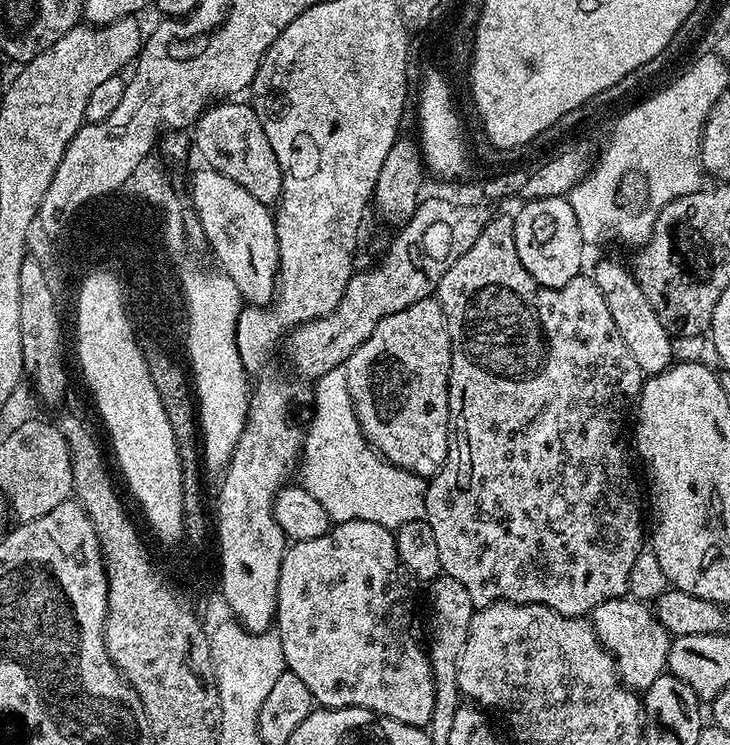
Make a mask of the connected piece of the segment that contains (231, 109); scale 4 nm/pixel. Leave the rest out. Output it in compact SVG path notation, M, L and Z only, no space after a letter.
M216 102L201 112L196 119L194 148L200 151L207 167L218 174L226 174L230 182L238 182L242 190L254 194L258 202L269 206L277 203L282 186L283 174L278 166L278 158L274 158L274 150L270 146L270 138L266 138L266 130L262 130L262 122L258 122L258 114L254 114L251 103Z

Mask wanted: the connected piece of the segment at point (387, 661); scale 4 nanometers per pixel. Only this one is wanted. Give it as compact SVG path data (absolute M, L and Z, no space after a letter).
M351 520L351 521L350 521L350 522L336 522L336 523L333 523L333 524L332 524L332 525L331 525L331 527L329 527L329 529L328 529L328 532L327 532L327 533L326 533L326 534L322 534L322 536L321 536L321 537L320 537L320 538L310 538L310 539L309 539L309 540L297 540L297 541L295 541L295 542L292 542L292 543L289 543L289 544L288 544L288 545L287 545L287 547L285 547L285 550L284 550L284 557L283 557L283 558L282 558L282 562L281 562L281 563L280 563L280 573L279 573L279 574L278 574L278 598L277 598L277 599L276 599L276 619L275 619L275 621L274 621L274 630L275 630L275 632L277 632L277 634L279 634L279 635L280 635L280 641L281 641L281 642L282 642L282 654L283 654L283 655L284 655L284 663L285 663L285 665L286 665L286 668L287 668L287 671L289 671L289 672L293 672L293 673L294 673L294 674L298 674L298 678L302 678L302 682L303 682L303 683L305 683L305 685L306 685L306 688L307 688L307 689L308 689L308 690L310 690L310 694L311 694L311 695L312 695L312 699L313 699L313 701L315 701L315 703L316 703L316 704L317 704L317 705L319 705L319 707L322 707L322 708L365 708L365 709L366 709L366 710L370 710L370 711L371 711L371 712L376 712L376 713L377 713L377 714L379 714L379 716L385 716L385 717L386 717L386 718L394 718L394 722L406 722L406 723L407 723L407 724L409 724L409 725L410 725L410 726L414 726L414 727L415 727L415 728L424 728L424 727L425 727L425 726L427 726L427 725L428 725L428 723L429 723L429 722L430 722L430 714L434 714L434 690L435 690L435 689L436 689L436 687L435 687L435 686L434 686L434 674L433 674L433 673L432 673L432 664L431 664L431 662L430 662L430 661L429 661L429 660L428 660L428 653L427 653L427 651L426 651L426 648L425 648L425 645L424 645L424 644L423 644L423 643L422 643L422 640L421 640L421 645L420 645L420 640L419 640L419 638L418 638L418 637L416 637L416 624L415 624L415 620L416 620L416 608L415 608L415 606L414 606L414 605L412 605L412 587L414 587L414 581L413 581L413 579L412 579L412 577L411 577L411 576L409 576L409 575L408 575L408 573L407 573L407 572L405 572L405 570L404 570L404 565L403 565L403 564L401 564L401 562L400 562L400 555L399 555L399 554L398 554L398 546L397 546L397 545L396 545L396 538L395 538L395 535L394 535L394 532L393 532L393 529L390 529L390 528L387 528L387 527L386 527L386 526L382 526L382 525L381 525L381 524L379 524L379 523L378 523L378 522L366 522L366 521L365 521L365 520Z

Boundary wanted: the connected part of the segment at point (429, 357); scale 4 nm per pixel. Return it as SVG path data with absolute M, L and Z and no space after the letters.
M429 298L422 302L414 302L414 306L406 306L406 310L398 310L398 314L390 314L374 326L374 334L354 350L354 354L346 365L346 378L348 379L348 389L352 405L356 411L358 422L362 426L362 434L368 443L394 466L404 468L408 472L413 472L425 478L431 478L439 472L444 465L444 460L448 456L448 446L450 443L450 425L448 422L448 379L450 378L450 366L452 365L452 343L448 333L448 323L444 317L444 308L440 305L439 299Z

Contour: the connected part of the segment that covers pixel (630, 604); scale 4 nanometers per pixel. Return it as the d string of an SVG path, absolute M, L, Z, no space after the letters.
M627 595L610 598L594 606L590 623L600 645L612 653L620 680L633 692L643 693L650 686L650 682L654 682L654 678L665 675L673 637L669 636L655 611L645 601L634 600Z

